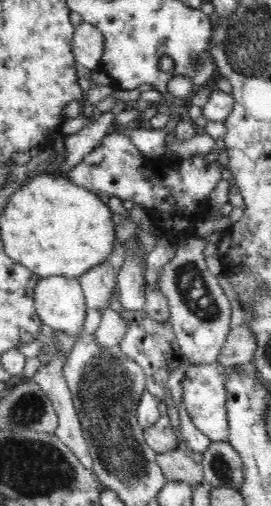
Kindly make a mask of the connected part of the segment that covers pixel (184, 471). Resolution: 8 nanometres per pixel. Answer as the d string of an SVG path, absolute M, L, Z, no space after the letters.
M181 449L159 453L157 463L168 480L187 482L193 488L205 480L202 462L196 462Z

